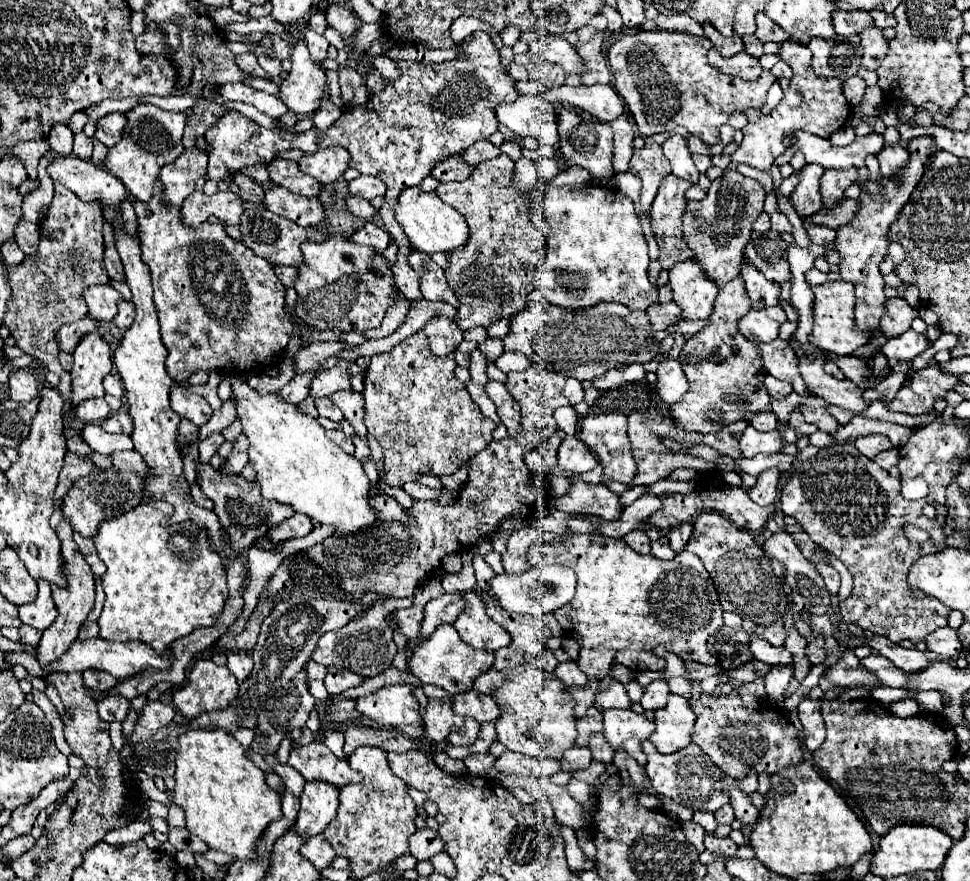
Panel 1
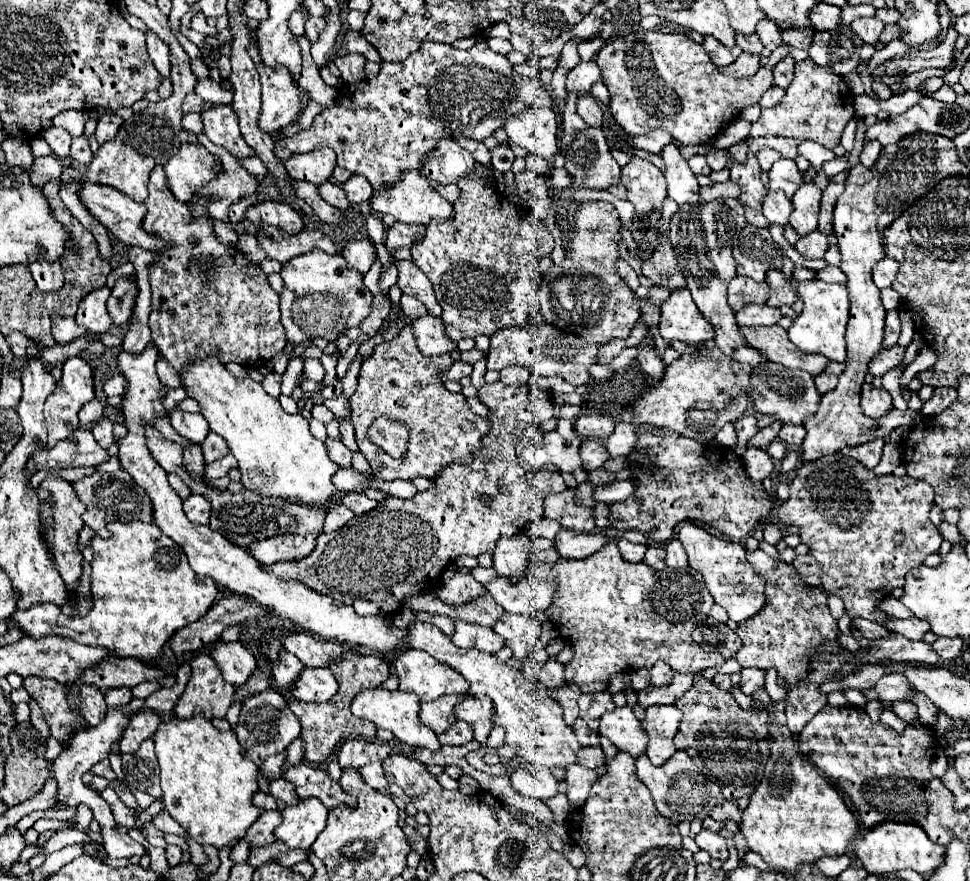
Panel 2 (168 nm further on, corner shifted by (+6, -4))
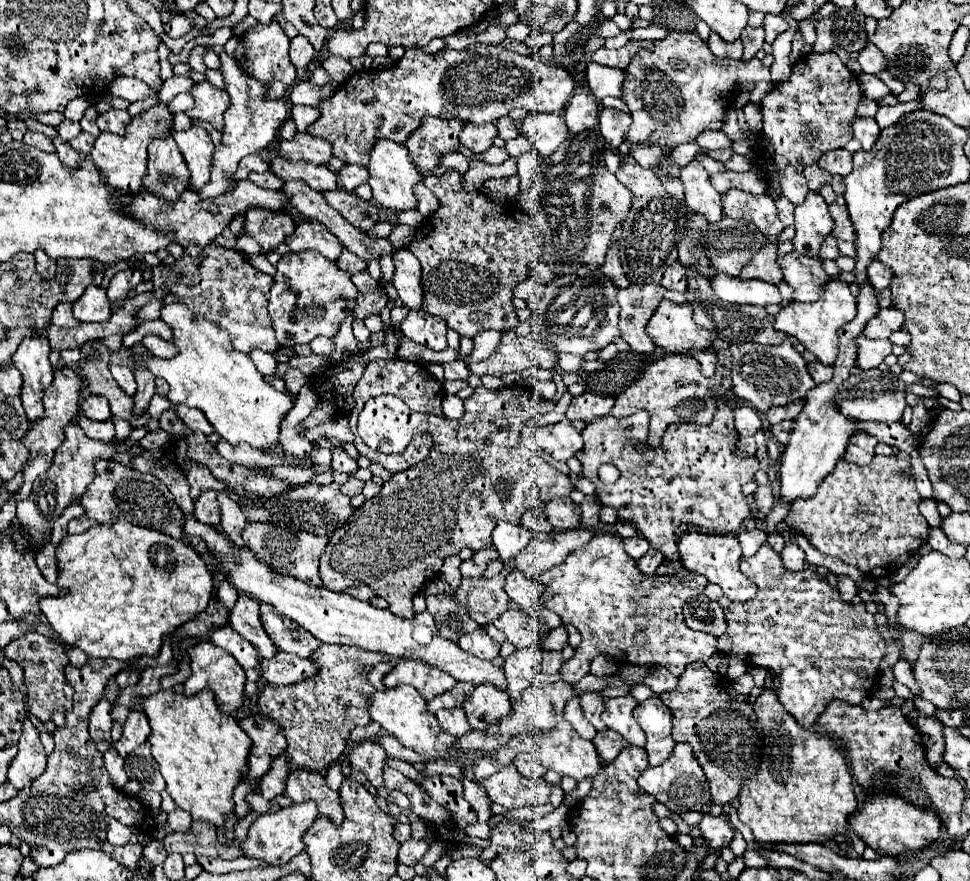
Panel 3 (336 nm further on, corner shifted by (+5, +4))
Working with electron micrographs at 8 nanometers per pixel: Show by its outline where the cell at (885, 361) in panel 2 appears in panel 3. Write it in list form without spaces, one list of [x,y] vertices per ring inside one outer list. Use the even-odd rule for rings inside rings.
[[[859,336],[857,340],[857,366],[861,370],[877,368],[887,354],[891,354],[893,344],[889,340],[869,340],[867,336]]]

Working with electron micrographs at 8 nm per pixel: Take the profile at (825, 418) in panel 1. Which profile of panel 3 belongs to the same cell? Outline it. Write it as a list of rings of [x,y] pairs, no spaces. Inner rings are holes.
[[[741,342],[731,346],[733,354],[733,392],[747,400],[755,410],[767,412],[771,406],[785,406],[789,402],[801,400],[811,388],[815,388],[813,378],[807,372],[807,362],[795,348],[785,342],[783,346],[759,346],[751,342]]]

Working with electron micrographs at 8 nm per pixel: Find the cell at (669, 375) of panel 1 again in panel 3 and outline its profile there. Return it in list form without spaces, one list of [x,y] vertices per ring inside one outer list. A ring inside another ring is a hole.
[[[631,284],[617,292],[617,304],[621,306],[619,330],[621,338],[641,354],[651,354],[655,350],[653,340],[645,332],[645,324],[653,316],[655,308],[665,298],[665,288],[661,284]]]

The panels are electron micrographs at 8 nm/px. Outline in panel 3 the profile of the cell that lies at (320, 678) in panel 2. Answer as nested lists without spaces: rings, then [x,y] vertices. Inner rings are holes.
[[[279,652],[279,656],[273,656],[271,660],[261,660],[259,670],[261,670],[261,676],[275,686],[295,684],[299,680],[305,680],[317,674],[317,668],[311,660],[299,658],[287,652]]]

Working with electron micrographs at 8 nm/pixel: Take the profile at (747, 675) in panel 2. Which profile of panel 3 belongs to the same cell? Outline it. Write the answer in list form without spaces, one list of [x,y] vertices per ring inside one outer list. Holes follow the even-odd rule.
[[[747,672],[747,674],[743,674],[743,676],[739,676],[735,682],[733,682],[733,688],[739,692],[739,694],[745,694],[745,696],[749,696],[749,692],[751,692],[751,688],[753,688],[755,684],[753,684],[753,676]]]

